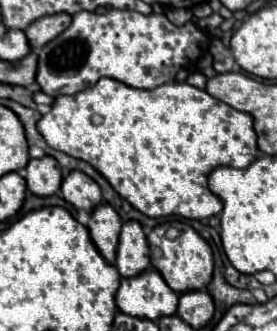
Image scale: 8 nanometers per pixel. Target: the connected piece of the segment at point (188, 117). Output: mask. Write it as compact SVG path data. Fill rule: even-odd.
M104 77L94 87L76 95L58 95L52 109L40 117L38 131L52 149L90 163L120 197L152 219L168 215L206 219L218 215L222 211L222 201L208 189L206 179L210 171L220 165L248 167L258 157L252 117L216 101L206 91L188 83L164 83L146 91Z

